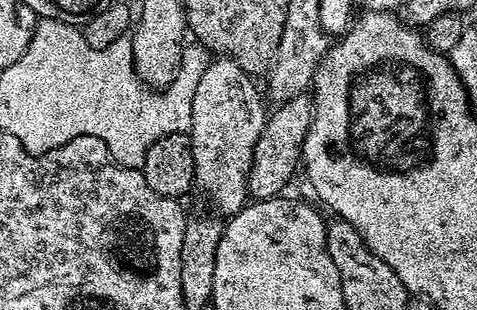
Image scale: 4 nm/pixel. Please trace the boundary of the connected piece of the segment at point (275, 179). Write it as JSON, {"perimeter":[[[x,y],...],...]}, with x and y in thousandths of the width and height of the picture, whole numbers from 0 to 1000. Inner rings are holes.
{"perimeter":[[[633,303],[583,332],[581,348],[562,365],[556,416],[535,465],[535,497],[526,510],[522,552],[520,629],[530,645],[566,645],[570,632],[591,629],[600,616],[606,577],[625,565],[631,529],[635,458],[644,445],[644,419],[652,406],[656,339],[646,306]]]}

